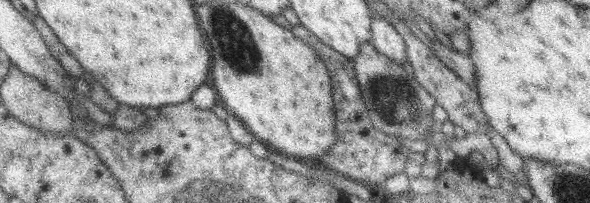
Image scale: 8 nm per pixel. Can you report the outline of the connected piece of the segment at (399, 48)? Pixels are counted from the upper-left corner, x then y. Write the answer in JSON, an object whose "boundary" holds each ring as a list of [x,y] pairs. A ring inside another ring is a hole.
{"boundary":[[[374,16],[371,20],[371,43],[375,50],[402,65],[407,60],[406,43],[388,20]]]}

